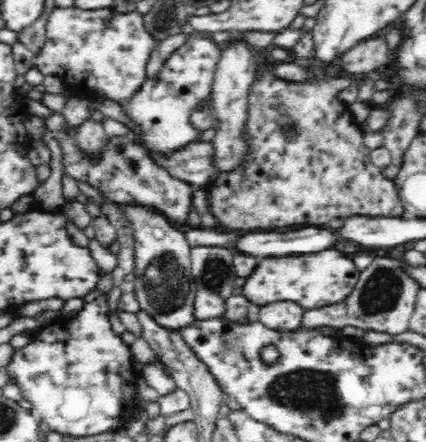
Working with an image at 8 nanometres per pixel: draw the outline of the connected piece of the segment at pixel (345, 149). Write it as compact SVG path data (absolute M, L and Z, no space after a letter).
M271 71L255 80L249 93L249 142L251 159L244 173L231 171L220 175L209 185L211 214L222 228L248 232L255 227L293 227L319 225L324 227L333 219L343 221L354 216L395 217L404 213L401 198L392 179L380 172L370 160L363 145L363 131L353 117L348 104L335 97L337 87L349 85L349 79L329 79L329 83L284 80Z

